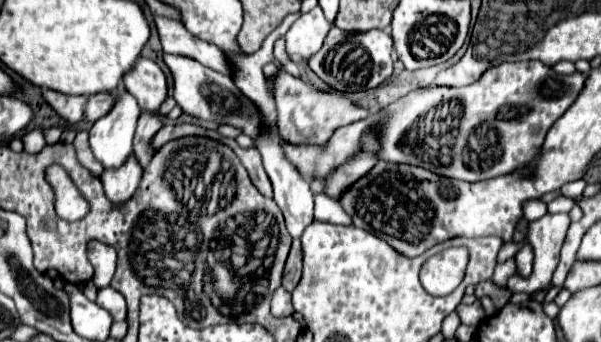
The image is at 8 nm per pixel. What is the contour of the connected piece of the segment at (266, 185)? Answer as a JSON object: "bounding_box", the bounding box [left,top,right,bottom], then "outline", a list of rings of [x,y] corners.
{"bounding_box":[226,139,272,197],"outline":[[[226,139],[226,145],[230,145],[234,149],[234,153],[242,161],[242,165],[246,167],[246,171],[248,171],[252,183],[256,185],[256,189],[260,189],[260,193],[264,197],[272,197],[272,185],[270,185],[270,179],[268,179],[268,175],[266,175],[266,171],[262,167],[262,157],[258,155],[258,149],[256,147],[242,149],[232,139]]]}

